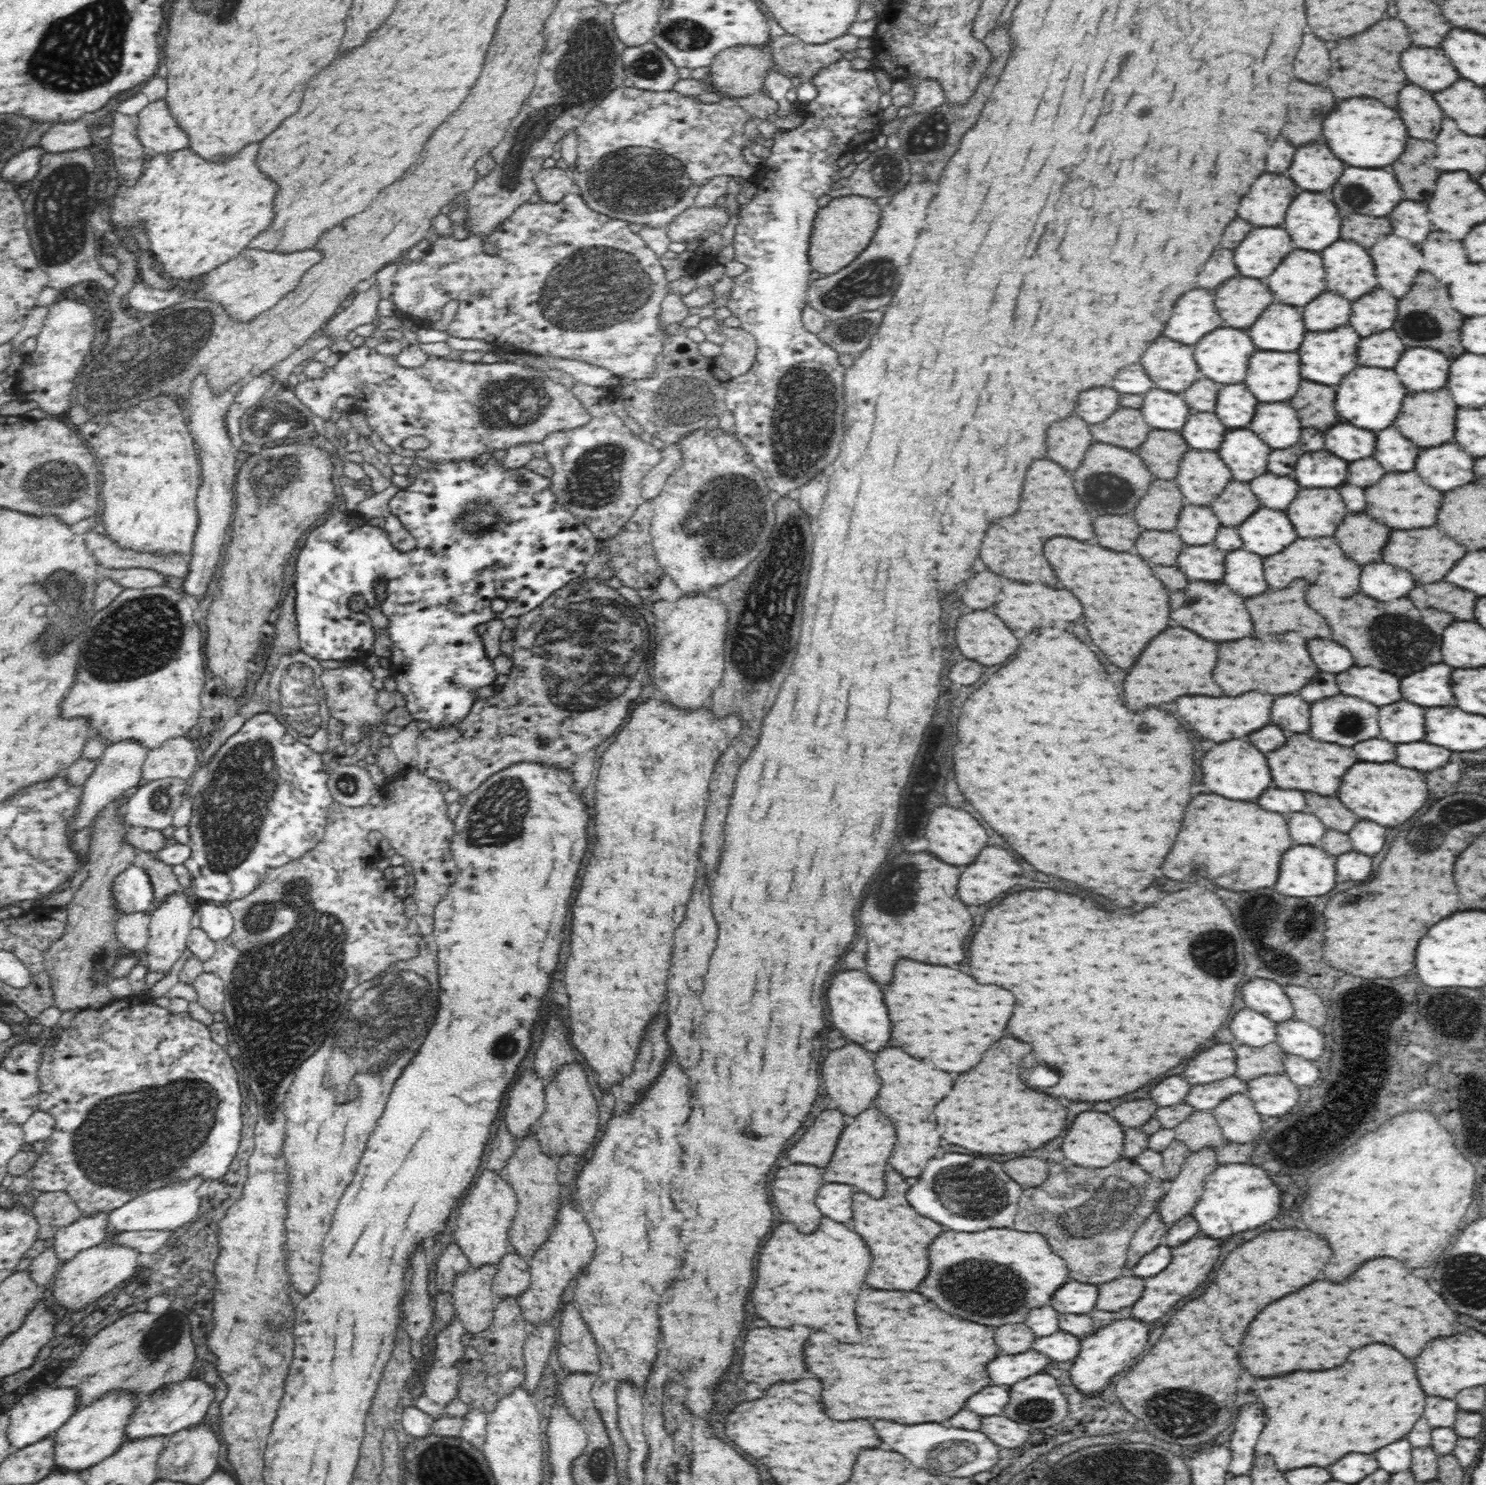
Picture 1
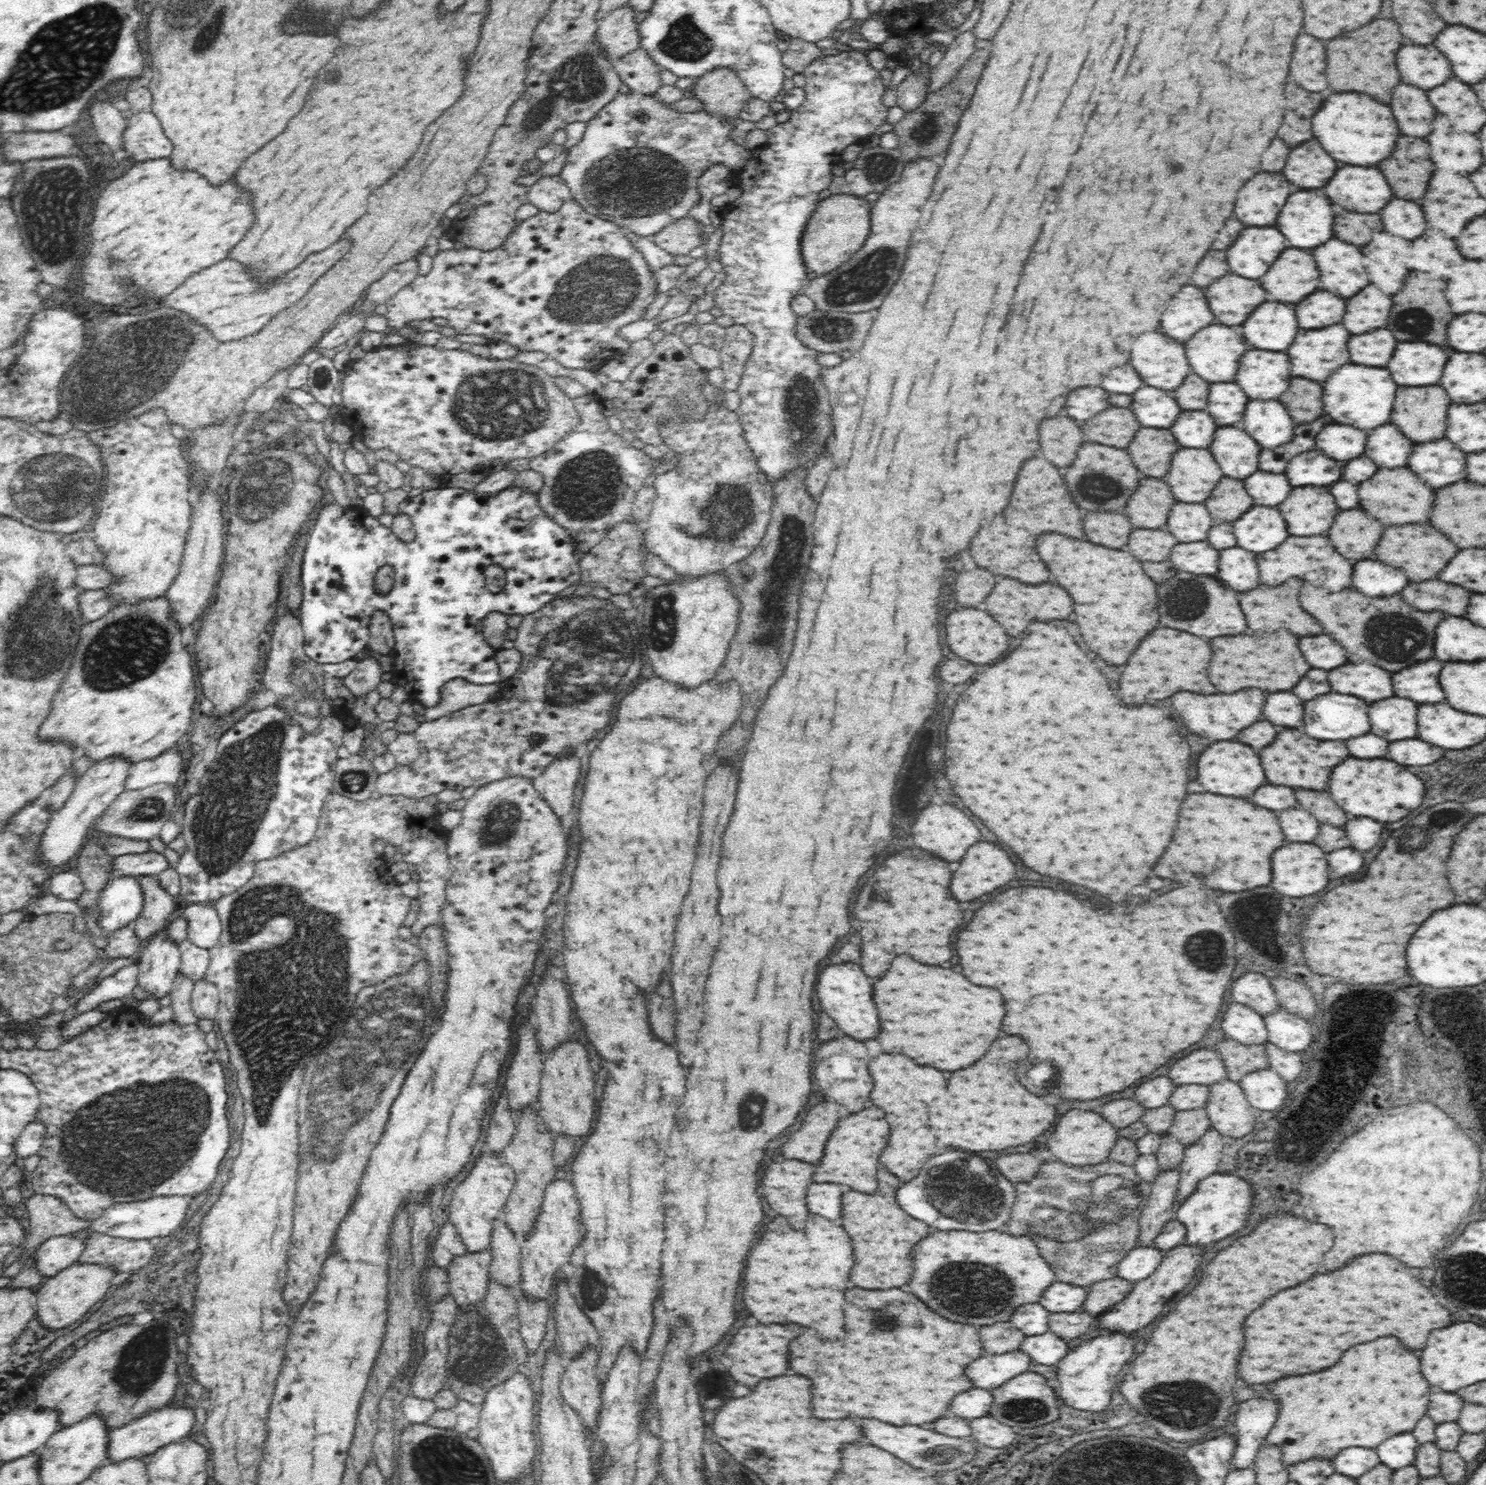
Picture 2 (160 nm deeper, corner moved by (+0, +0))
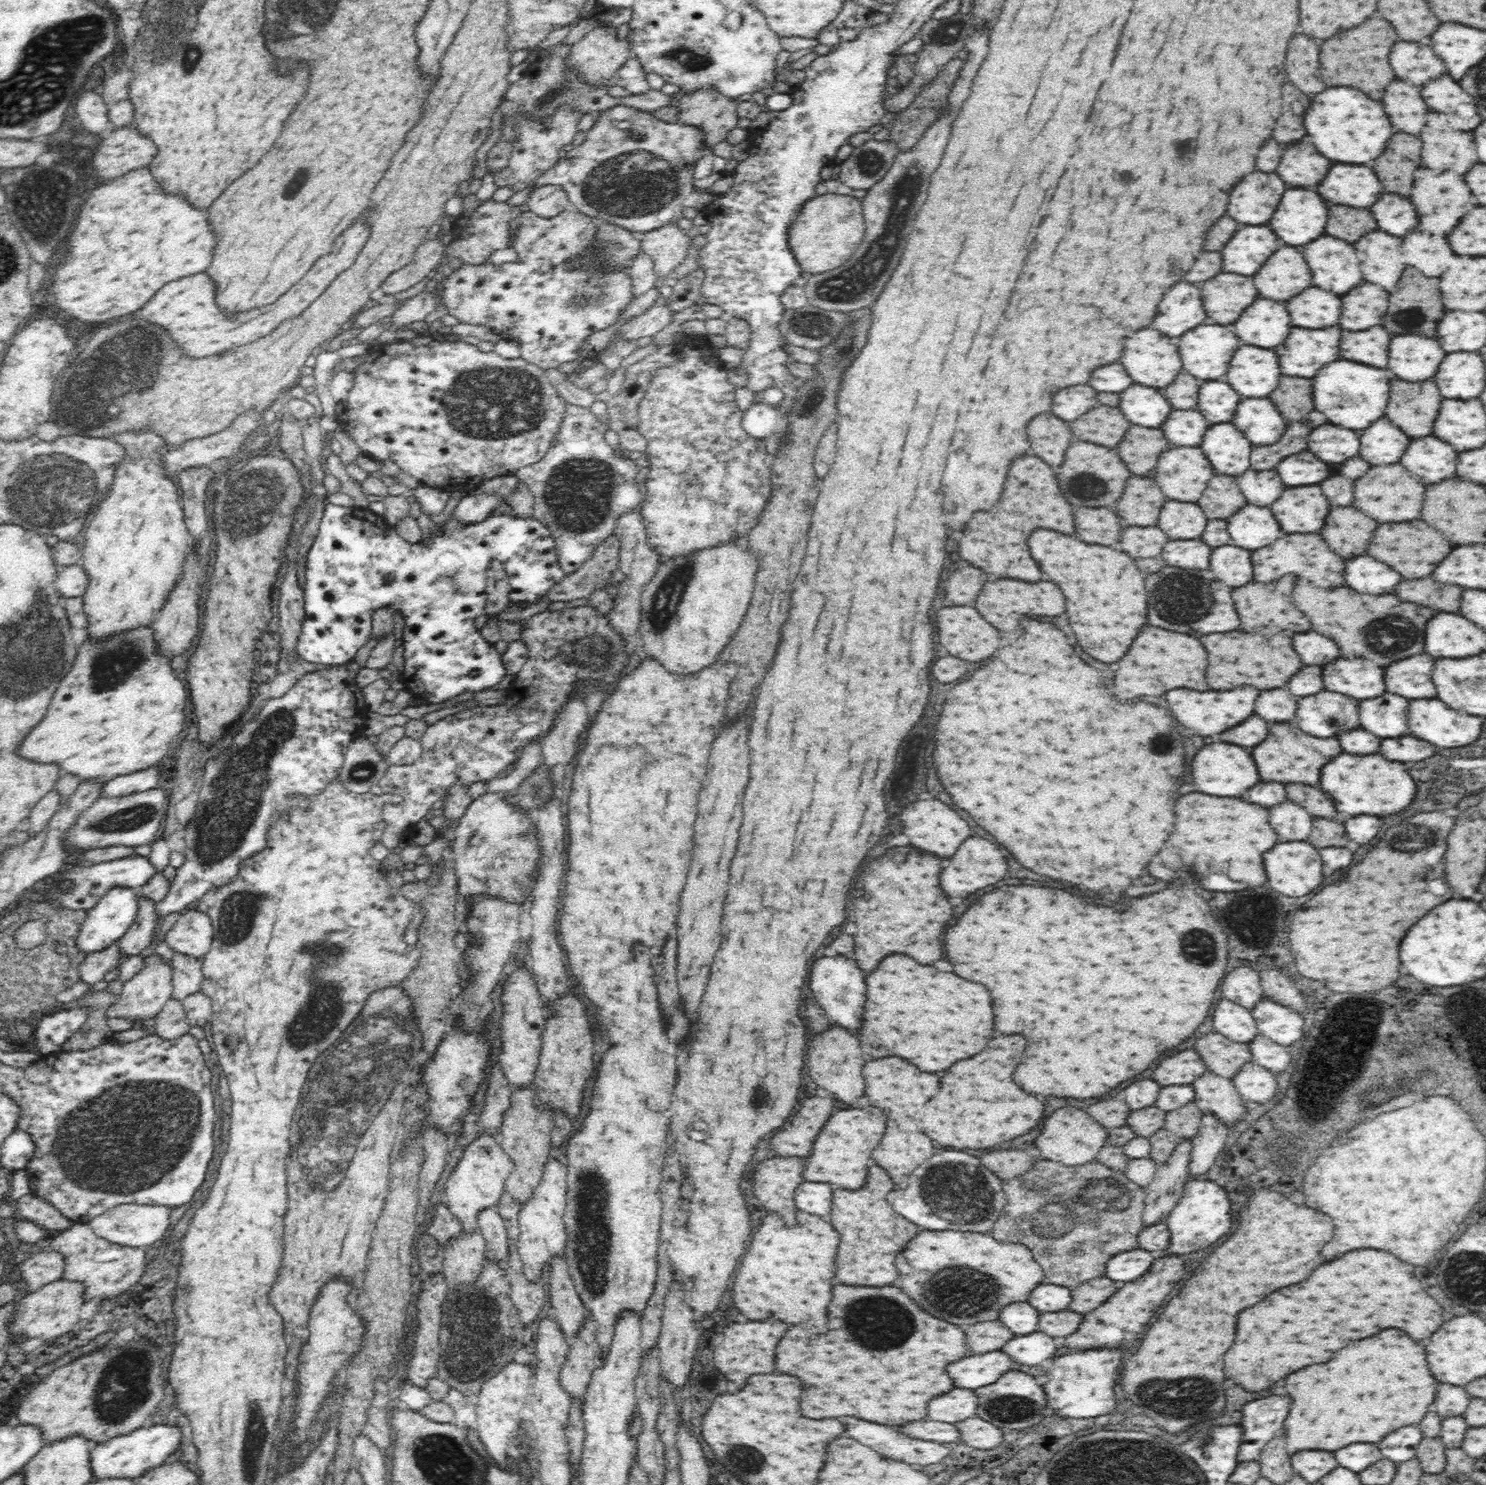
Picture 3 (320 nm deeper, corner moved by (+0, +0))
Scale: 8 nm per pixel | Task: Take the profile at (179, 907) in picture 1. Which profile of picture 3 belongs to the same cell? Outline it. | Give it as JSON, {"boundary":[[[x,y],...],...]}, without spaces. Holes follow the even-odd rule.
{"boundary":[[[157,954],[144,957],[142,970],[127,980],[118,995],[118,1001],[108,1007],[106,1018],[126,1018],[132,1022],[154,1018],[164,1008],[168,1000],[172,998],[172,965],[164,963]]]}

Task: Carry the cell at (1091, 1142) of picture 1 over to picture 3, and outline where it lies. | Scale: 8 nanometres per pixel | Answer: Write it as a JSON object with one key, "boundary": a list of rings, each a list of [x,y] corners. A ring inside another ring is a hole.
{"boundary":[[[1066,1106],[1066,1108],[1058,1108],[1054,1110],[1042,1126],[1040,1136],[1034,1140],[1034,1146],[1040,1150],[1042,1158],[1060,1162],[1066,1166],[1078,1166],[1079,1164],[1086,1164],[1087,1162],[1096,1161],[1098,1152],[1108,1144],[1106,1134],[1107,1129],[1104,1130],[1098,1122],[1094,1122],[1088,1114],[1084,1114],[1078,1108]]]}

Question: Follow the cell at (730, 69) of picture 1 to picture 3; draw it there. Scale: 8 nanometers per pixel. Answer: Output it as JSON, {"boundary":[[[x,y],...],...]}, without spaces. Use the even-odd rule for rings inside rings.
{"boundary":[[[712,86],[681,93],[675,98],[677,122],[699,128],[703,132],[703,146],[712,149],[736,128],[739,116],[735,99],[720,94]]]}

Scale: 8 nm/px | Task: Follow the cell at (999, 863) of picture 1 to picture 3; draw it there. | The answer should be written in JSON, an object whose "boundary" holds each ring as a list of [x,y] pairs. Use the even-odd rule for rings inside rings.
{"boundary":[[[968,838],[968,840],[964,840],[964,844],[960,844],[960,850],[952,858],[948,858],[948,866],[944,866],[942,874],[940,874],[940,880],[942,880],[940,884],[946,894],[966,898],[986,886],[1000,882],[1004,878],[1006,870],[1008,870],[1008,864],[996,844],[992,844],[984,838]]]}

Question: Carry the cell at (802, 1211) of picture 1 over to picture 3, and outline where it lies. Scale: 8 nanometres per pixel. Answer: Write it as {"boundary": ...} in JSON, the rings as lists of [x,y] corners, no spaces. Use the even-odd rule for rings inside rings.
{"boundary":[[[770,1158],[756,1166],[754,1194],[768,1210],[788,1210],[792,1206],[794,1192],[802,1180],[806,1160],[804,1158]]]}

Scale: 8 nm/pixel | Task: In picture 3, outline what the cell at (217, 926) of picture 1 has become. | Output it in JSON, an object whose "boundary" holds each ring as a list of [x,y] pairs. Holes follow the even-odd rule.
{"boundary":[[[191,907],[181,912],[173,927],[165,934],[165,942],[172,948],[174,953],[202,959],[210,951],[212,941],[214,940],[214,933],[207,913],[197,911],[196,908]]]}

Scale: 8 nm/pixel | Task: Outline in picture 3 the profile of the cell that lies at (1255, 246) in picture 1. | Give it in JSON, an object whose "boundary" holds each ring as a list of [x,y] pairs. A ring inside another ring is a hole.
{"boundary":[[[1244,226],[1222,250],[1222,272],[1252,276],[1278,250],[1278,236],[1266,226]]]}

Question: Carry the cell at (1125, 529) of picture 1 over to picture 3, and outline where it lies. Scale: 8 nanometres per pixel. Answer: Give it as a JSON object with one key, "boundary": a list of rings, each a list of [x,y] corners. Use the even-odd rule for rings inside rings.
{"boundary":[[[1078,508],[1074,512],[1076,534],[1088,544],[1110,546],[1120,540],[1120,518],[1108,508]]]}

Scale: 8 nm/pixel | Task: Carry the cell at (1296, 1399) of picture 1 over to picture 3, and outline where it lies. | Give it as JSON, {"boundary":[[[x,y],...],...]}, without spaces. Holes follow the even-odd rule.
{"boundary":[[[1384,1330],[1372,1338],[1352,1342],[1350,1346],[1342,1348],[1328,1360],[1326,1364],[1314,1364],[1300,1372],[1294,1372],[1286,1378],[1286,1392],[1292,1398],[1290,1414],[1284,1422],[1286,1426],[1286,1452],[1292,1456],[1300,1450],[1338,1450],[1354,1442],[1380,1442],[1386,1434],[1408,1426],[1418,1424],[1436,1396],[1438,1380],[1432,1376],[1426,1350],[1422,1344],[1414,1342],[1402,1330]]]}

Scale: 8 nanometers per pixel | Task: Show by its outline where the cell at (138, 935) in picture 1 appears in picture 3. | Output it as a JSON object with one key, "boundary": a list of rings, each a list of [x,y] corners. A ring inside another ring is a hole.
{"boundary":[[[117,943],[110,944],[101,952],[86,955],[83,963],[79,964],[79,980],[88,984],[96,985],[103,980],[104,975],[116,967],[122,953]]]}

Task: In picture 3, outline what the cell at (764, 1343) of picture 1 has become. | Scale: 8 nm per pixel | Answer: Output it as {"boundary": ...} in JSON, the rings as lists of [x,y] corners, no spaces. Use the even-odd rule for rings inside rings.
{"boundary":[[[764,1320],[764,1322],[746,1322],[746,1324],[730,1324],[724,1328],[724,1340],[714,1350],[716,1368],[738,1386],[744,1386],[748,1376],[752,1374],[768,1374],[774,1370],[774,1350],[782,1334],[786,1332],[786,1324],[778,1320]]]}

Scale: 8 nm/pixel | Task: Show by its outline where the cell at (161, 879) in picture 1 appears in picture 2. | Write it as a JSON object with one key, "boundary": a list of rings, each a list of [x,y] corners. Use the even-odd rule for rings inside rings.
{"boundary":[[[156,874],[140,876],[138,881],[143,892],[144,906],[140,916],[132,922],[132,927],[139,940],[146,943],[152,934],[166,927],[166,922],[178,908],[179,901],[177,896],[159,886]]]}

